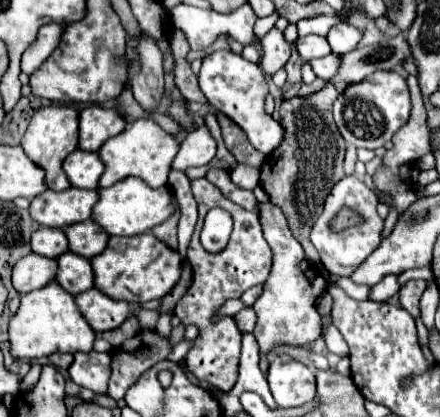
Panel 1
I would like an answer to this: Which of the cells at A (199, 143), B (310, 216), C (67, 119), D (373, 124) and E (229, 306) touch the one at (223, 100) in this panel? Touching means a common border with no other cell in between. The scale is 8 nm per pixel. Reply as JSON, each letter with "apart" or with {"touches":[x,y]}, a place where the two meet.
{"A":"apart","B":{"touches":[282,138]},"C":"apart","D":"apart","E":"apart"}

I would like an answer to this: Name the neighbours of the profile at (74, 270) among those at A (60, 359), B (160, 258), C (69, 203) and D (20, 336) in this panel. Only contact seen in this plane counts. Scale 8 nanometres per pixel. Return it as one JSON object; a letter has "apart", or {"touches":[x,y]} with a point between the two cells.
{"A":"apart","B":{"touches":[92,273]},"C":"apart","D":{"touches":[63,288]}}

